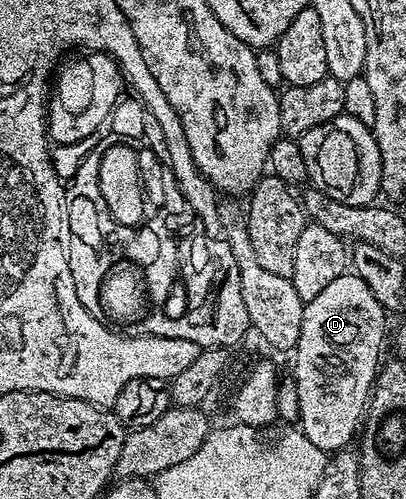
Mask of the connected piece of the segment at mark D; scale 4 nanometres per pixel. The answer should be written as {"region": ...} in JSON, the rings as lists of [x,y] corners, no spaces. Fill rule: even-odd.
{"region":[[[354,272],[341,274],[321,295],[304,305],[302,330],[293,355],[292,371],[298,392],[298,424],[307,439],[327,454],[345,449],[357,433],[382,360],[380,352],[384,342],[386,317],[384,306],[375,299],[366,282]]]}

